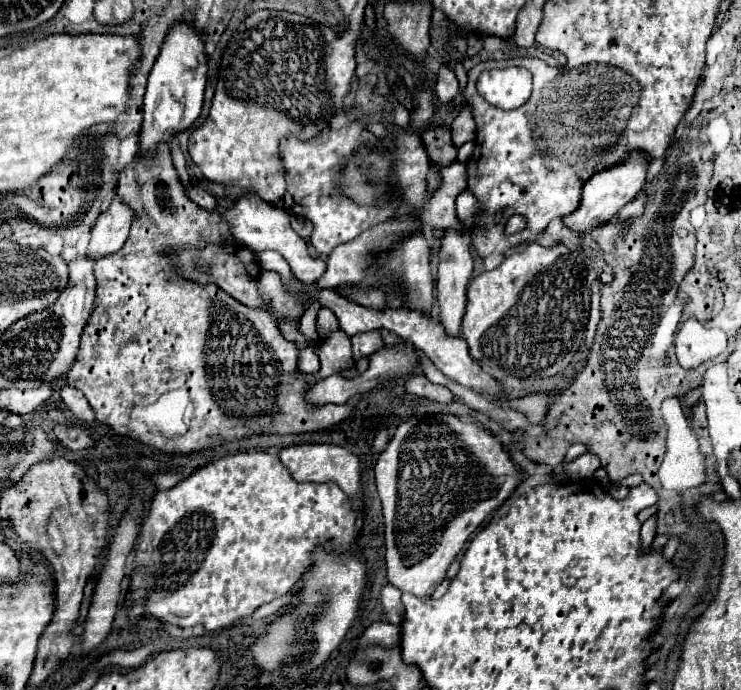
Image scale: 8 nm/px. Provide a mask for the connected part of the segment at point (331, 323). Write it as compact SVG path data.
M322 309L318 313L318 333L328 337L332 331L338 331L338 319L330 309Z

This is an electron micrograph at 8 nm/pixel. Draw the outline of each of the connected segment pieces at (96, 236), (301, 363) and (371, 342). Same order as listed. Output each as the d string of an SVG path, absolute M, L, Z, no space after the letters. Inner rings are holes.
M114 197L110 207L100 213L92 229L92 241L88 245L90 259L100 259L110 253L116 253L128 239L130 225L134 221L134 211Z
M308 347L306 351L300 353L300 357L298 357L298 369L300 369L302 373L308 373L308 375L310 375L310 373L316 373L318 367L320 367L318 355L314 355L312 347Z
M368 331L368 333L358 333L352 337L352 347L354 347L354 357L356 361L362 357L368 357L384 347L380 331Z

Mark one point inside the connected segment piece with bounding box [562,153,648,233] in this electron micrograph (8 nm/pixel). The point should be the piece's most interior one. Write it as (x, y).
(603, 196)

